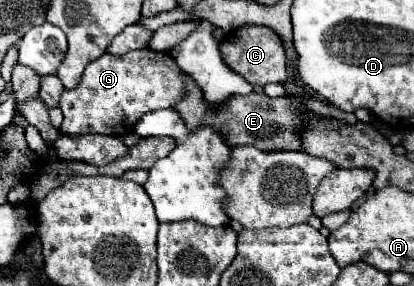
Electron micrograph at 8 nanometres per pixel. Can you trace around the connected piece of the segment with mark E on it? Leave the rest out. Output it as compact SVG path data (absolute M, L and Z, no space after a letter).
M183 73L183 79L185 79L185 95L173 105L173 109L181 115L181 119L187 123L187 127L191 131L199 129L199 127L211 127L215 129L223 141L229 145L229 147L235 147L235 145L253 145L261 151L273 151L273 149L289 149L289 151L295 151L299 149L299 139L297 139L297 131L299 131L299 125L301 125L301 109L307 109L315 115L327 115L327 117L337 117L345 123L357 123L359 119L355 117L355 113L347 113L347 111L341 111L325 101L319 101L319 99L297 99L297 97L277 97L277 99L271 99L267 97L265 93L263 95L257 95L257 93L249 93L249 95L233 95L229 97L225 103L221 105L209 105L203 97L203 91L201 87L195 83L195 79L187 73Z

